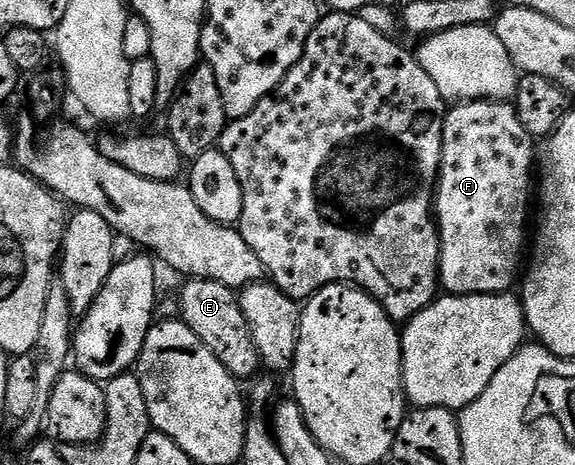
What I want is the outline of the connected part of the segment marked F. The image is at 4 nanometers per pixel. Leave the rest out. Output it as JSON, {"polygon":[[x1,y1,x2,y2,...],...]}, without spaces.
{"polygon":[[479,101,479,102,462,102,456,105,453,105,451,109,445,113,444,116,444,127,442,128,442,136,440,137,440,160,438,163,438,173,436,176,436,180,434,183,434,217,436,219,436,228,440,235,440,285,443,287,445,291,449,294,503,294,505,292,511,291,512,281,517,278,518,275,521,273,520,270,520,257,525,257,526,254,526,246,524,250,524,237,529,237,530,234,530,226,528,230,528,201,533,201,534,198,534,167,537,165,538,162,538,150,537,147,532,147,534,145,534,139,526,132,526,128,522,128,522,120,518,120,518,112,516,111,515,105,511,101,507,102,486,102,486,101]]}

